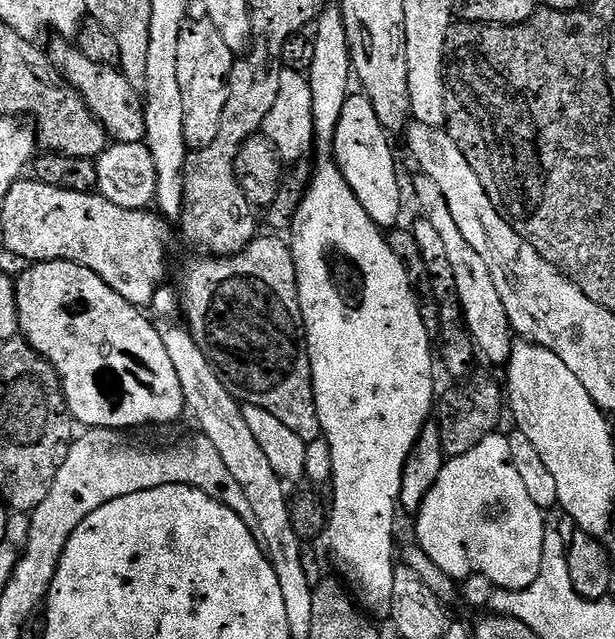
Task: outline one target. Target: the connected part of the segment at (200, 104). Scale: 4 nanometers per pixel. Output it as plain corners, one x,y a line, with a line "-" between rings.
207,18
189,19
182,26
182,34
178,34
178,86
182,89
182,134
186,134
189,149
199,150
210,146
218,129
222,126
222,110
226,110
228,97
228,75
232,72
234,54
230,46
226,46
222,34

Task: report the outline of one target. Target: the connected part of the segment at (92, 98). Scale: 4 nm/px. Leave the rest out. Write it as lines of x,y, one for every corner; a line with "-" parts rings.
68,38
53,39
50,55
57,72
63,74
68,84
86,102
88,109
100,120
109,137
117,144
143,144
146,140
146,114
142,92
137,85
126,79
119,67
111,64
90,62
75,43

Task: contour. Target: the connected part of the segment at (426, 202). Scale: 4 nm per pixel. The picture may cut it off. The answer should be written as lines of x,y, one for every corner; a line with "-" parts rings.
420,174
417,177
412,188
416,191
416,200
420,203
422,216
433,223
446,246
447,257
454,269
455,285
460,299
460,309
463,312
464,325
481,357
484,355
492,364
507,365
512,353
514,333
510,318
506,314
506,306
502,306
498,286
494,286
494,277
490,275
486,261
478,256
478,250
474,250
474,246
466,242
462,230
458,230
458,222
454,222
454,214
450,214
450,206
446,204
442,186
438,186
438,182
434,182
434,178
429,176

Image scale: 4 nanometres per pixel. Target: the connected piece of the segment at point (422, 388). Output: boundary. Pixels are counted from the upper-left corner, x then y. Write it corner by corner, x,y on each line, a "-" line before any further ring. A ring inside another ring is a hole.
332,6
332,8
327,8
325,7
314,21
314,29
316,28
316,32
314,31
312,36
312,41
314,42
314,62
310,66
308,73
306,73
310,82
310,95
314,97
314,134
316,135
314,152
315,155
318,154
320,157
315,157
312,182
302,198
302,206
298,206
296,221
292,223
290,247
292,257
294,258
294,266
296,267
296,285
300,295
300,309
304,315
304,330
308,338
308,357
312,363
312,385
316,391
316,409
320,419
320,430
322,437
329,443
330,454
333,456
333,474
330,481
332,504
330,500
330,515
327,517
326,539
328,538
328,544
332,547
333,554
336,555
336,564
340,567
341,572
339,575
350,585
351,595
354,597
357,605
369,617
375,618
377,621
387,621
392,615
394,574
398,567
395,540
396,512
398,513
400,502
402,474
406,466
406,458
412,453
412,448
416,445
417,438
424,431
424,425
429,423
431,416
428,415
431,412
433,415
434,412
434,400
432,404
432,344
428,341
428,328
424,325
424,316
420,313
420,304
416,301
415,294
412,293
412,280
408,277
410,275
408,265
401,260
400,255
396,253
395,247
390,243
390,240
384,237
387,235
372,221
370,214
366,214
362,202
358,202
354,190
350,188
350,182
344,177
333,156
333,144
336,141
338,118
342,118
342,106
346,106
348,101
350,95
348,87
354,84
354,73
352,70
352,55
348,49
348,35
344,25
344,16
340,12
339,7

